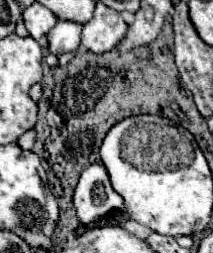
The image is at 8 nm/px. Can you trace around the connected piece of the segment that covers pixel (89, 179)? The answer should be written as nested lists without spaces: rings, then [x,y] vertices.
[[[92,163],[82,171],[74,191],[74,207],[84,225],[98,221],[112,209],[122,209],[122,203],[124,201],[112,189],[108,171],[102,163]]]

